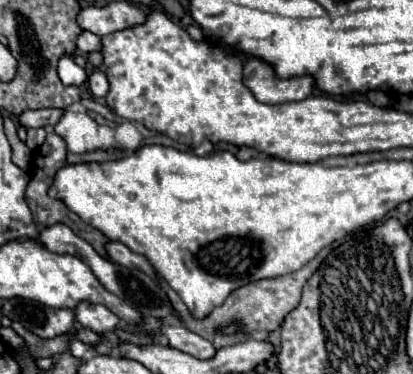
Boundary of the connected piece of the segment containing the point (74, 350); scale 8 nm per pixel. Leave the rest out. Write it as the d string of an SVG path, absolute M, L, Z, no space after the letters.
M73 340L70 344L70 351L76 358L88 358L92 355L97 355L93 347L87 346L79 340Z

